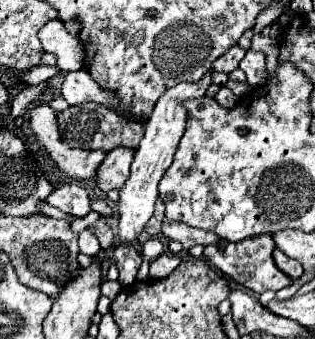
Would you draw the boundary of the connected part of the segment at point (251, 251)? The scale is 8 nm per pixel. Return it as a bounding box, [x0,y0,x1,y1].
[203,235,291,293]

